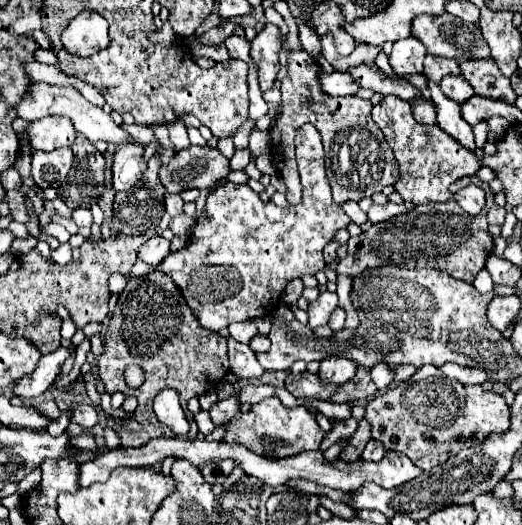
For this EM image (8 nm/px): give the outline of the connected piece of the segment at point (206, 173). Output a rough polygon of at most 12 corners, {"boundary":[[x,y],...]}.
{"boundary":[[188,147],[158,169],[166,193],[228,177],[216,149]]}

